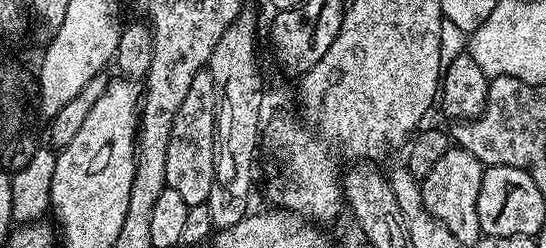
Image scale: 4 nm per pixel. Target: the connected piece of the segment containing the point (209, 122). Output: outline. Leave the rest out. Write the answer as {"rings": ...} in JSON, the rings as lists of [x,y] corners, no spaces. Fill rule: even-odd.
{"rings":[[[207,68],[198,71],[190,82],[190,91],[186,99],[182,99],[182,107],[178,107],[178,115],[174,115],[174,127],[170,127],[170,147],[166,147],[166,186],[178,191],[188,205],[205,204],[210,195],[210,183],[214,183],[214,135],[216,134],[216,88],[214,77]]]}

